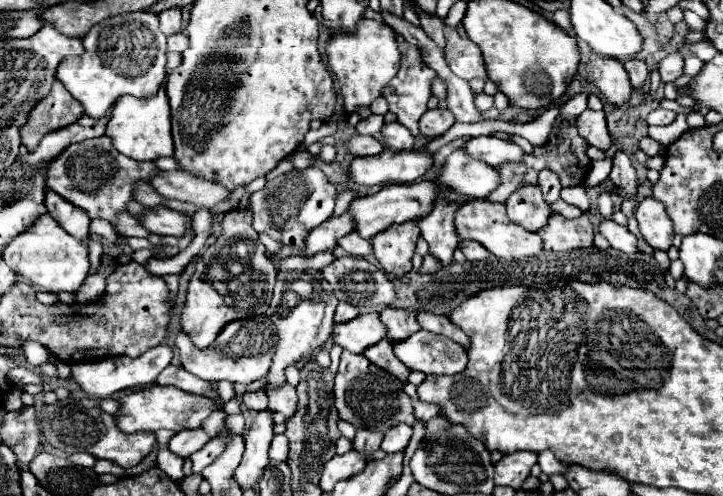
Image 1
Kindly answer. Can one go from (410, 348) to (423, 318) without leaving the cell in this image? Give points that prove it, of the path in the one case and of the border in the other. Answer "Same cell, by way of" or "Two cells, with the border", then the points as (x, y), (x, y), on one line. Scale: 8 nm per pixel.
Two cells, with the border (421, 330), (445, 336), (466, 350)

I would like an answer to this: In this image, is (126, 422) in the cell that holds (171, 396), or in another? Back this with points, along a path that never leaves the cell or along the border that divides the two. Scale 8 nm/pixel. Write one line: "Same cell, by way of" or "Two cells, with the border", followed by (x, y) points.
Same cell, by way of (129, 425)

